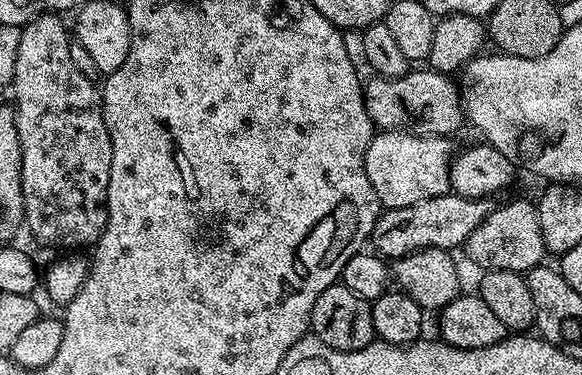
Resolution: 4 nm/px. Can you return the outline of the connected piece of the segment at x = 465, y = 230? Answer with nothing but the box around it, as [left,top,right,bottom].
[371,194,494,261]

